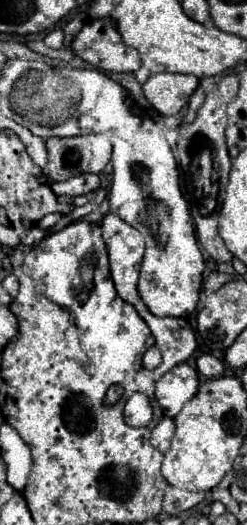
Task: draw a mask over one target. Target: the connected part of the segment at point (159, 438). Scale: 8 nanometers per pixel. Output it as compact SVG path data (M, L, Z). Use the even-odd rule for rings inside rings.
M163 416L151 434L151 446L157 448L159 452L167 452L171 446L171 440L173 440L173 432L175 432L173 418Z

